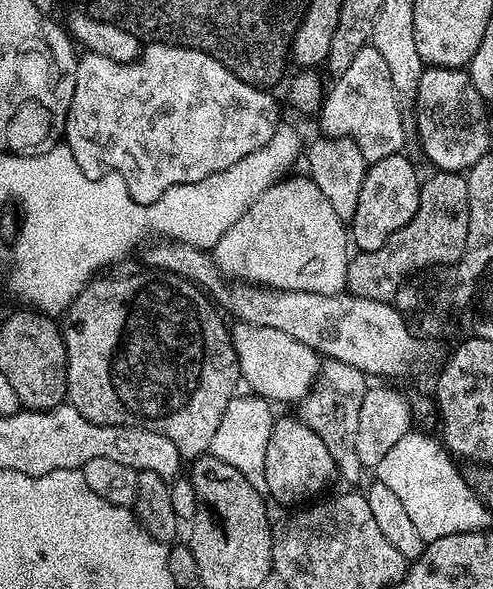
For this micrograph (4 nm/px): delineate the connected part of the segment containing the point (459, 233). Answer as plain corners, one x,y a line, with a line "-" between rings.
433,171
430,174
429,178
427,176
424,178
421,206
411,219
411,223
407,223
407,227
395,231
395,235
391,235
391,239
387,239
387,243
383,243
383,247
379,247
379,251
367,251
366,253
357,251
350,256
347,279
345,280
345,287
348,292
353,293
356,297
392,302
397,293
408,282
405,280
416,269
429,269
432,265
453,266
463,255
464,243
467,241
468,221
465,177
460,173
443,173
440,171

